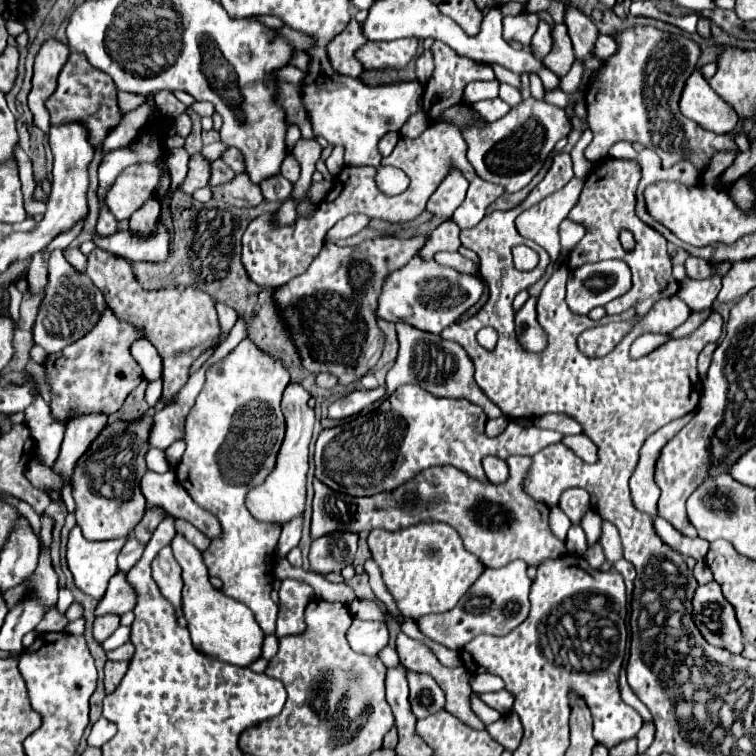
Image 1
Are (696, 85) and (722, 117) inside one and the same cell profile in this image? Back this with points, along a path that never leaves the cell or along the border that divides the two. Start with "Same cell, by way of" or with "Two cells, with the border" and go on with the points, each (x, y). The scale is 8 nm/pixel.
Same cell, by way of (713, 99)

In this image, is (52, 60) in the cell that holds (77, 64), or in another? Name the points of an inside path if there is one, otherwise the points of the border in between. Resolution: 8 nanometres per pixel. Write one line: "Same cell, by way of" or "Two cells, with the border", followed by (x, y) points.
Two cells, with the border (51, 124), (51, 118), (45, 103), (56, 91), (58, 76), (64, 64), (68, 61), (71, 51)

